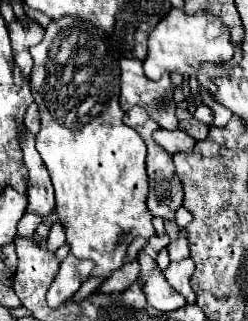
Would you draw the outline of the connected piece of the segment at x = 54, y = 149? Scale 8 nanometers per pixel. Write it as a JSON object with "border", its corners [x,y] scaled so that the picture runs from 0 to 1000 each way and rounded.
{"border":[[[270,50],[230,69],[198,69],[173,125],[125,150],[125,174],[141,206],[117,262],[165,361],[165,405],[141,436],[222,579],[238,692],[262,710],[286,791],[319,810],[383,816],[367,860],[431,872],[504,822],[512,766],[544,741],[609,741],[625,729],[609,698],[617,673],[585,642],[593,461],[577,430],[488,374],[504,349],[480,330],[480,156],[448,143],[431,106],[407,87]]]}

